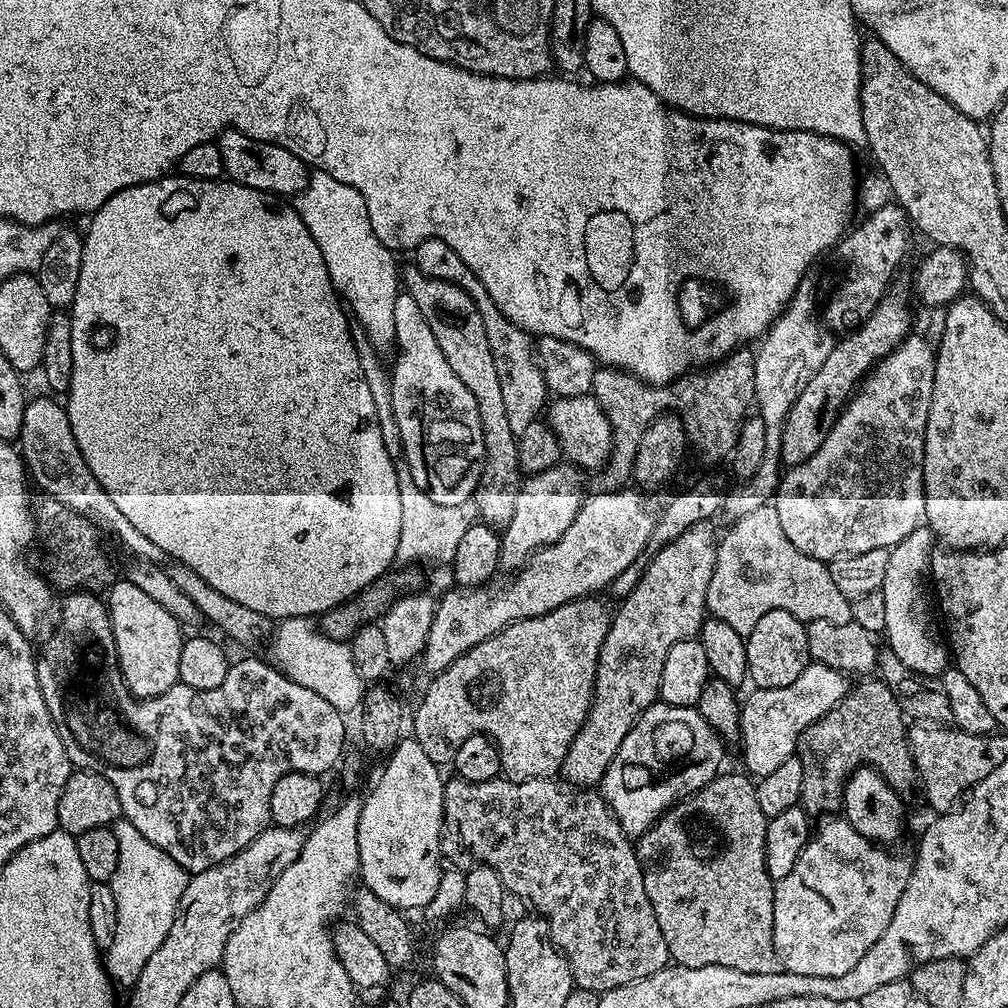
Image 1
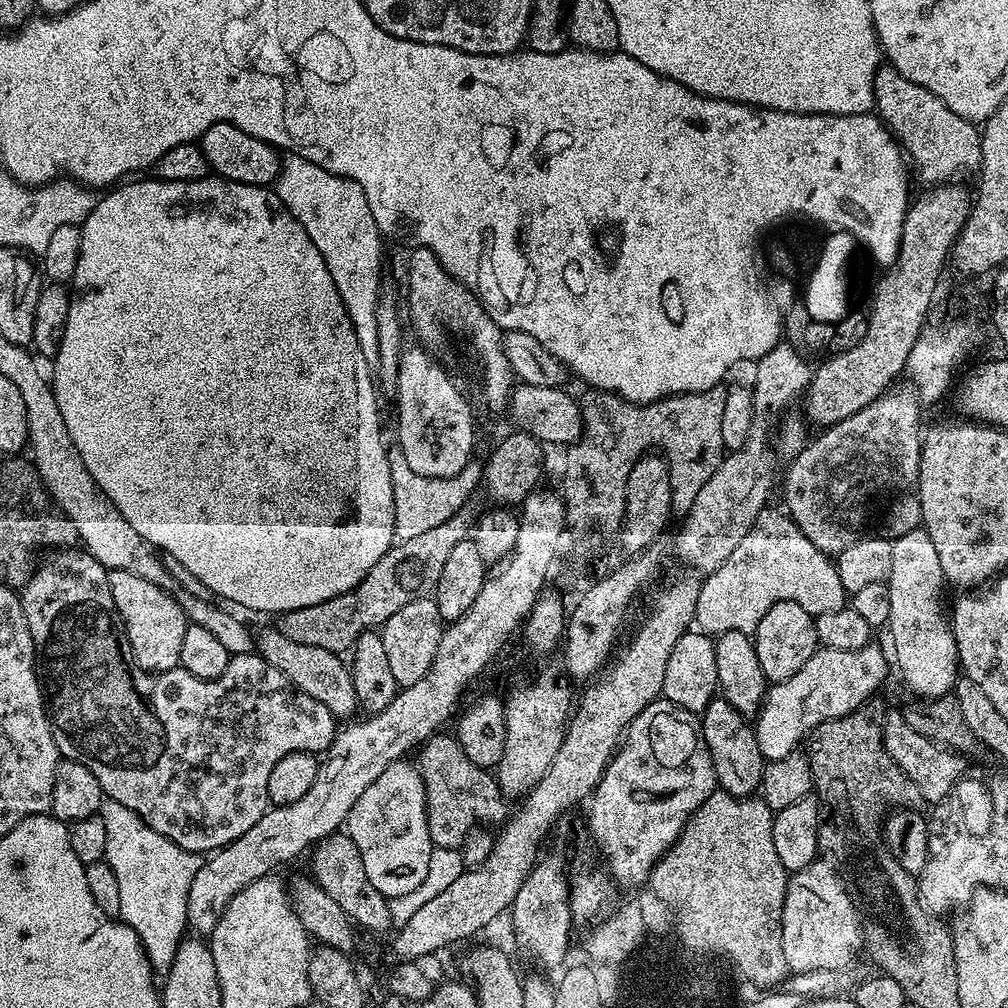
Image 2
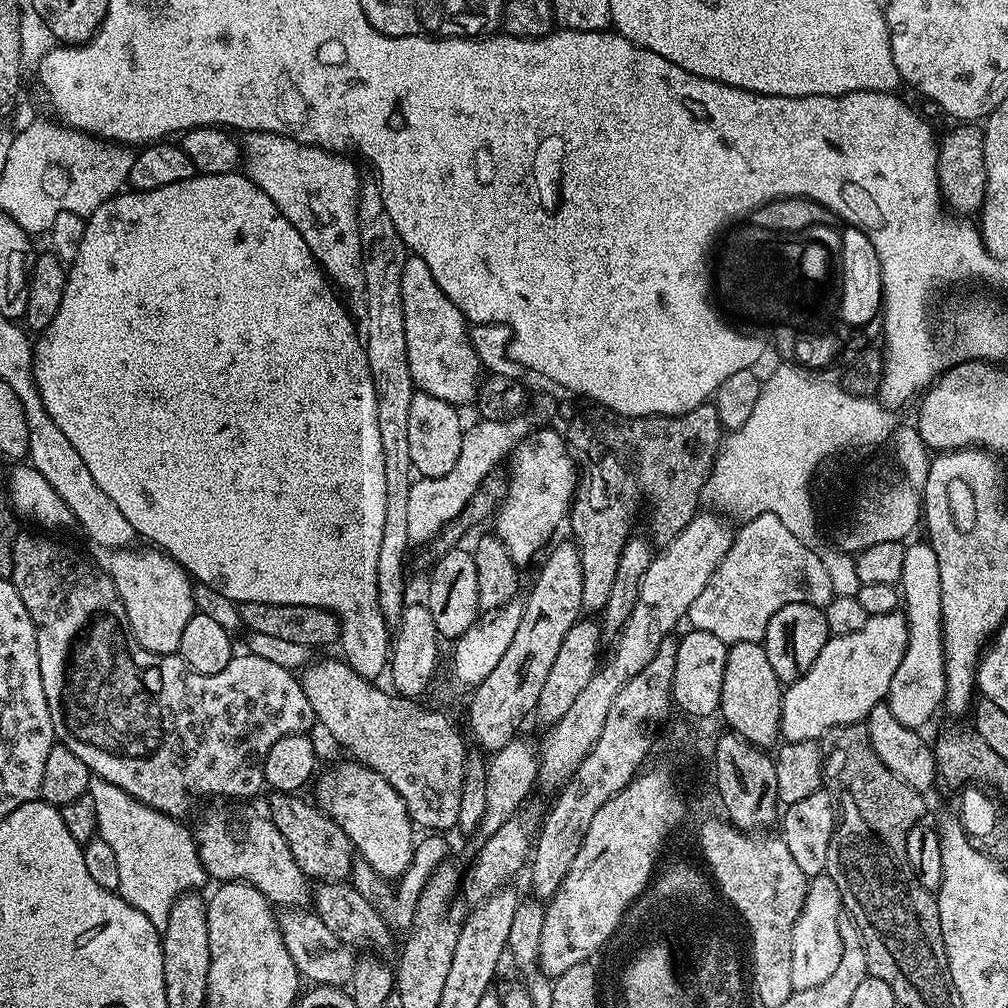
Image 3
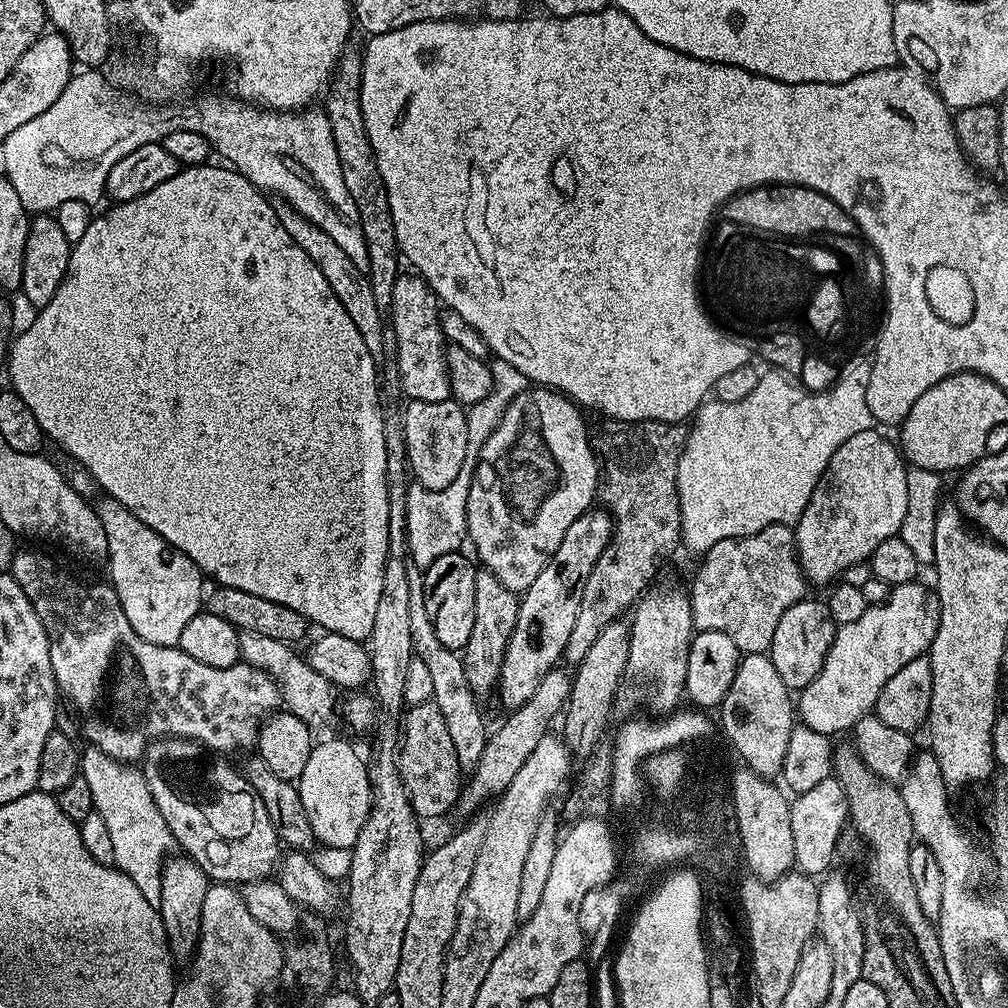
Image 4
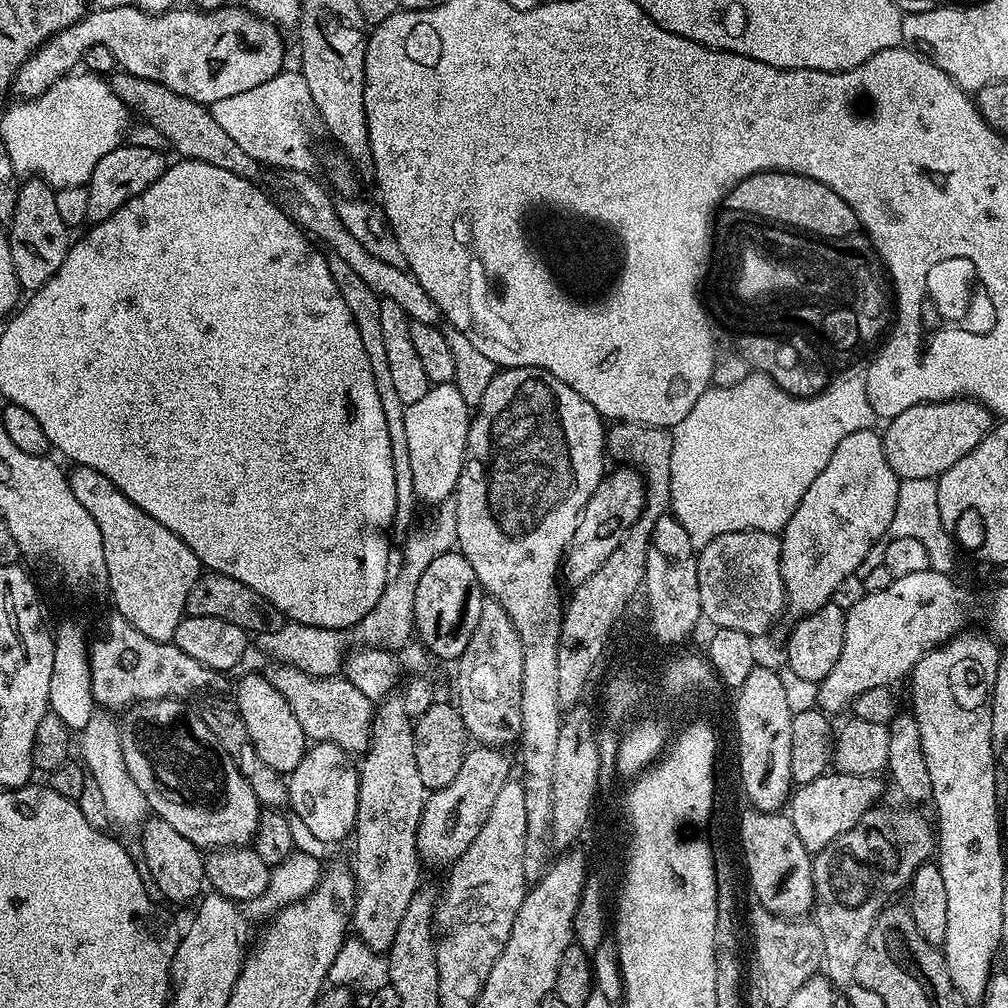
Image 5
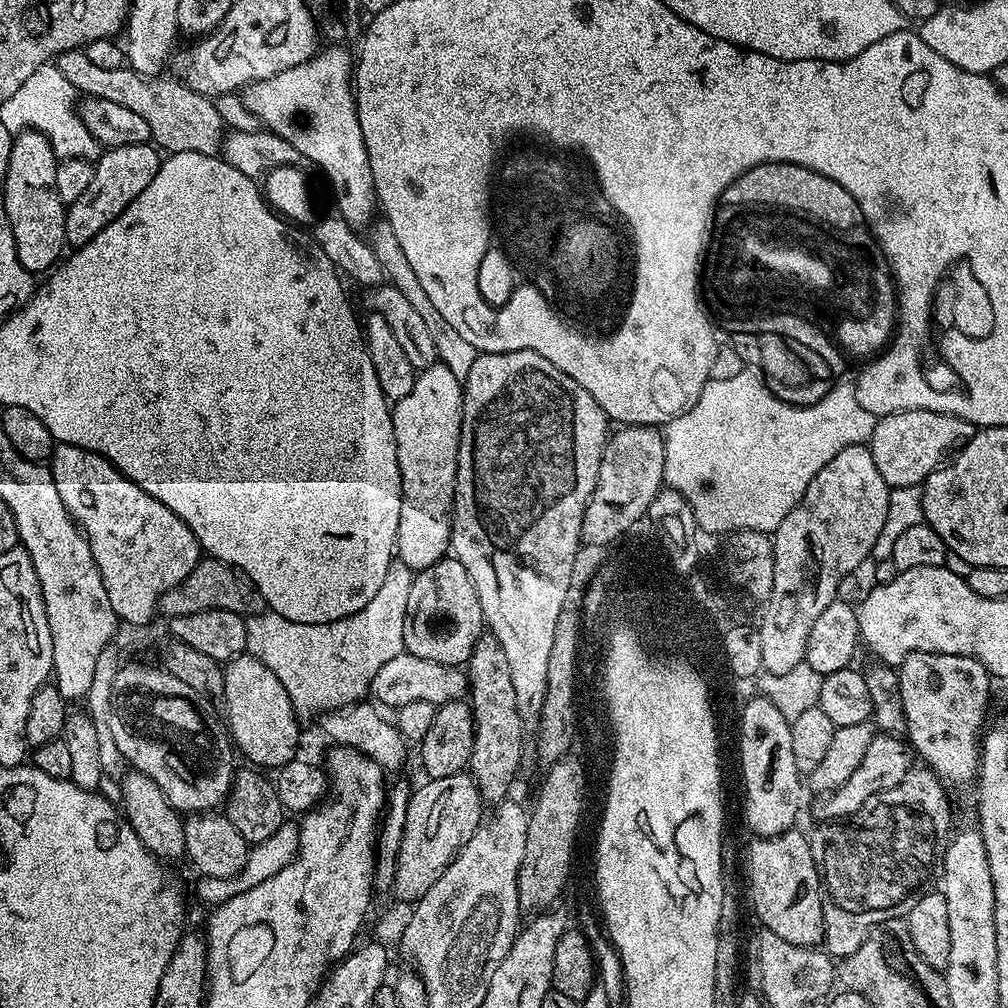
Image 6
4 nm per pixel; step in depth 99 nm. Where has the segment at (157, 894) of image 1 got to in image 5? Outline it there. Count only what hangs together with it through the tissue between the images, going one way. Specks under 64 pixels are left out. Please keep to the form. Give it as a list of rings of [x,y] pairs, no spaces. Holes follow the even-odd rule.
[[[96,714],[86,727],[82,729],[78,736],[78,748],[80,744],[80,752],[82,763],[86,769],[87,775],[92,777],[94,782],[98,784],[99,792],[103,795],[104,805],[106,805],[107,813],[113,825],[118,826],[124,832],[135,833],[137,829],[143,825],[146,817],[149,815],[150,809],[146,798],[142,794],[142,790],[138,790],[138,782],[134,782],[134,778],[130,778],[130,770],[126,770],[126,758],[122,754],[122,742],[120,741],[120,724],[112,721],[108,714]]]

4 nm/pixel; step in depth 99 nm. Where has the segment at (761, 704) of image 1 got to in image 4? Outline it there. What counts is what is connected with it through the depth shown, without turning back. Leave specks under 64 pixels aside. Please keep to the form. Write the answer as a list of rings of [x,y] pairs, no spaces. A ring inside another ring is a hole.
[[[921,582],[898,584],[881,604],[869,604],[866,614],[854,622],[839,625],[836,637],[826,654],[826,662],[822,670],[806,687],[798,692],[799,723],[810,726],[810,730],[818,730],[818,734],[835,737],[836,732],[855,729],[863,716],[869,715],[875,709],[878,694],[882,694],[882,686],[906,666],[914,658],[925,655],[934,642],[934,634],[938,634],[940,621],[940,603],[935,591]]]

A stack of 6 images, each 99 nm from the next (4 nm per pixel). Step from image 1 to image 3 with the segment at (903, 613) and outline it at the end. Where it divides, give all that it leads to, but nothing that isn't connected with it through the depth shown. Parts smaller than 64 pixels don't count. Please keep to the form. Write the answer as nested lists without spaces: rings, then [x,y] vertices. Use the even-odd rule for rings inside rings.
[[[909,543],[904,550],[902,560],[902,578],[898,585],[902,593],[902,611],[908,617],[908,649],[898,662],[898,670],[894,670],[894,678],[890,678],[890,690],[886,703],[902,722],[902,726],[910,726],[917,730],[923,729],[923,724],[932,720],[932,715],[941,711],[944,695],[946,694],[946,662],[944,661],[944,626],[942,624],[942,578],[938,578],[938,554],[934,554],[931,544]]]

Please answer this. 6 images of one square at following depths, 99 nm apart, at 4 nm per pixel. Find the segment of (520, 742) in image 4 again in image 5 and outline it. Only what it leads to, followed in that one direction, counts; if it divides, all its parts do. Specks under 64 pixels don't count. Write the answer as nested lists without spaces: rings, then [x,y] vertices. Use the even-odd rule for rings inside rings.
[[[492,746],[476,750],[480,752],[472,751],[465,751],[462,766],[458,766],[458,774],[454,774],[454,782],[427,793],[416,835],[418,854],[425,865],[444,864],[443,866],[451,866],[455,864],[459,856],[466,854],[470,842],[474,842],[474,838],[478,838],[478,830],[482,830],[482,822],[486,822],[486,818],[490,818],[490,809],[494,807],[498,790],[502,790],[502,786],[513,775],[514,764],[513,761],[512,764],[508,761],[508,756],[504,753],[507,751],[497,750]]]

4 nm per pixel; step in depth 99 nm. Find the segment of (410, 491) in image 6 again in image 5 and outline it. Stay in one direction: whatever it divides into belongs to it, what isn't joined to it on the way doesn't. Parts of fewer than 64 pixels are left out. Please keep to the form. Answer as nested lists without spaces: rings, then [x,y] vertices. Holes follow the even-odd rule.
[[[455,383],[431,385],[428,392],[418,398],[418,402],[405,407],[407,449],[410,450],[410,467],[414,474],[414,494],[421,505],[439,506],[455,493],[458,478],[464,469],[469,419],[470,405],[462,398]]]

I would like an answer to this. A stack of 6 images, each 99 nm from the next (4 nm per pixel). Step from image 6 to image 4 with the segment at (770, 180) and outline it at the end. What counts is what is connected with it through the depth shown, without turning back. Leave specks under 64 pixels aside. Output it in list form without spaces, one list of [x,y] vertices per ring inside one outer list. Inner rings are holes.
[[[799,184],[764,185],[750,188],[733,196],[723,204],[721,211],[733,220],[755,224],[757,227],[775,229],[780,232],[837,232],[847,234],[859,231],[857,224],[833,199],[813,188]]]

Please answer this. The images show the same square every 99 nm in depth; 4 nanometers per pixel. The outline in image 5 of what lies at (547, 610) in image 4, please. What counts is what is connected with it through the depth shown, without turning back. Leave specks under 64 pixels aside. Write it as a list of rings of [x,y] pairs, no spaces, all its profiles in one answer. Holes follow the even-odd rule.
[[[620,466],[617,469],[617,472],[609,471],[601,479],[594,494],[590,494],[586,506],[580,511],[578,530],[574,530],[574,538],[570,538],[562,561],[562,580],[568,583],[569,589],[586,582],[586,578],[590,578],[590,574],[594,574],[594,570],[598,570],[602,562],[606,562],[606,558],[618,550],[644,510],[646,485],[643,476],[631,466]]]

